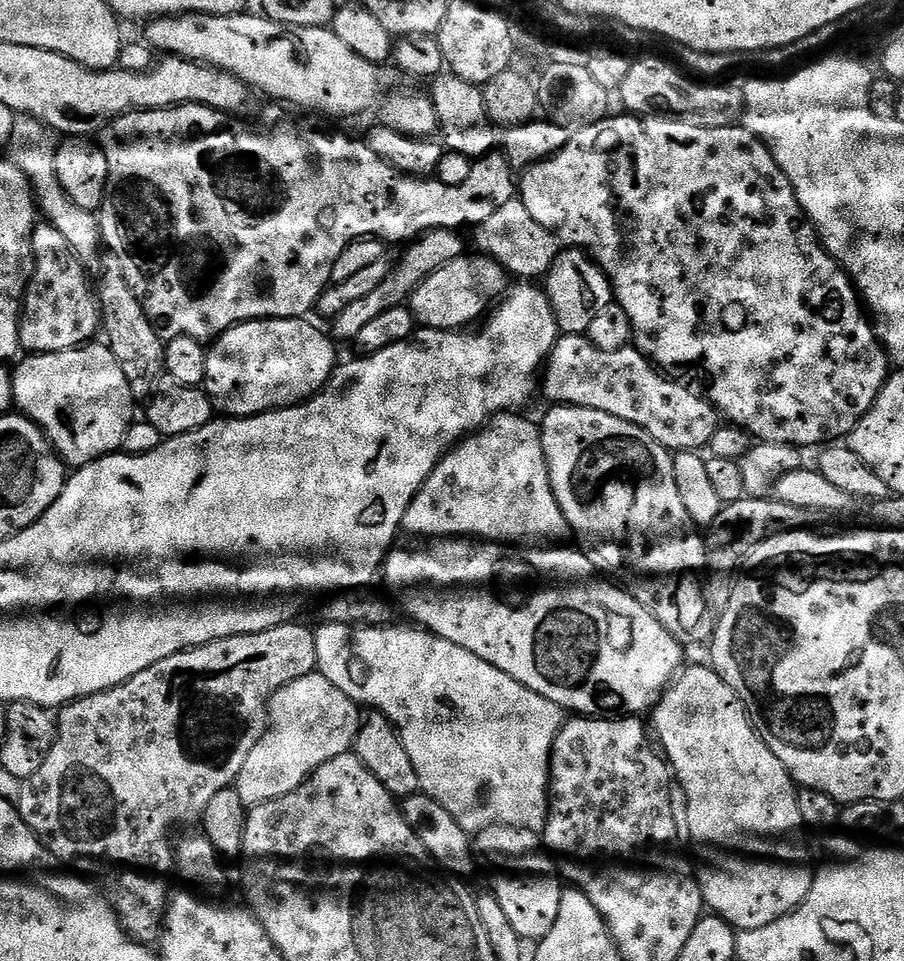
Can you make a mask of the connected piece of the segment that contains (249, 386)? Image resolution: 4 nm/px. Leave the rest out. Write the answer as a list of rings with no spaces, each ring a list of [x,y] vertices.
[[[308,318],[247,320],[244,324],[227,328],[221,336],[217,336],[208,348],[206,378],[202,385],[212,399],[213,409],[228,418],[243,418],[270,412],[274,408],[293,408],[295,404],[303,404],[317,396],[328,385],[328,380],[338,367],[335,348],[337,345],[325,329],[324,333],[310,321]]]

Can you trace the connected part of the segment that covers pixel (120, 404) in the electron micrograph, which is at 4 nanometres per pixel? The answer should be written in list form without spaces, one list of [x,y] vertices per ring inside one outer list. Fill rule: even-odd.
[[[96,343],[65,352],[25,355],[12,372],[15,407],[44,431],[61,460],[73,469],[121,451],[126,430],[134,422],[134,385],[126,382],[111,348]]]

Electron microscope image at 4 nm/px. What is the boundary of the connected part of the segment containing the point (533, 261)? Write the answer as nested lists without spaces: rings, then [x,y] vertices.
[[[519,198],[506,202],[506,206],[501,206],[492,217],[486,218],[486,222],[479,225],[476,234],[476,240],[480,243],[479,251],[491,260],[497,260],[504,271],[513,277],[520,276],[516,278],[547,277],[552,263],[556,261],[556,255],[562,250],[552,232],[546,230],[546,226],[534,222],[530,210],[526,210]]]

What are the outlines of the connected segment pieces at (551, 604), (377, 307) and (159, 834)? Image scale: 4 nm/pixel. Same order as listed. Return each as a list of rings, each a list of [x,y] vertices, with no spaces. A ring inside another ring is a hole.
[[[432,538],[417,544],[420,544],[417,548],[397,547],[389,551],[382,565],[382,580],[384,576],[385,582],[388,583],[387,591],[398,608],[400,603],[401,610],[412,619],[409,621],[425,632],[433,632],[436,636],[442,637],[446,642],[454,642],[454,646],[462,646],[462,650],[470,650],[470,654],[478,654],[482,662],[490,662],[490,666],[498,666],[502,674],[510,674],[514,682],[522,682],[522,686],[534,690],[534,694],[542,694],[542,698],[554,702],[558,707],[563,708],[565,713],[601,718],[619,718],[647,713],[656,707],[665,688],[685,667],[685,645],[676,640],[674,634],[670,634],[670,630],[666,630],[666,626],[662,626],[662,622],[658,622],[658,618],[650,614],[646,606],[642,606],[642,602],[634,599],[631,592],[623,587],[620,589],[607,584],[612,582],[597,575],[592,563],[575,547],[572,549],[560,548],[564,546],[505,546],[500,542],[477,542],[472,538]]]
[[[447,228],[446,230],[436,230],[428,232],[427,235],[419,237],[415,242],[409,243],[403,249],[404,257],[389,271],[388,275],[371,294],[366,294],[366,298],[358,298],[358,302],[350,302],[342,314],[338,314],[331,321],[330,332],[337,341],[348,340],[354,342],[358,338],[358,333],[366,327],[373,318],[380,317],[386,310],[405,307],[409,303],[413,290],[419,286],[427,276],[434,274],[442,266],[454,262],[454,258],[465,255],[466,248],[460,241],[459,231]]]
[[[296,623],[280,624],[270,630],[231,636],[197,648],[187,648],[185,652],[179,652],[170,658],[162,658],[162,662],[154,662],[154,666],[142,670],[142,674],[134,674],[134,678],[110,690],[95,692],[93,696],[83,696],[81,700],[73,700],[71,704],[63,705],[59,709],[56,722],[56,741],[50,754],[46,754],[46,762],[42,762],[36,773],[23,781],[22,794],[14,803],[19,808],[20,817],[24,819],[26,826],[30,826],[32,833],[44,843],[45,848],[57,861],[65,860],[68,864],[76,864],[80,860],[82,867],[89,868],[92,872],[101,871],[99,887],[116,911],[124,931],[137,944],[155,945],[164,934],[164,916],[168,913],[170,899],[167,880],[168,875],[173,875],[176,866],[174,840],[168,835],[183,824],[199,825],[204,819],[204,811],[210,798],[214,798],[218,790],[226,790],[235,785],[238,774],[242,774],[242,766],[246,762],[246,757],[250,755],[250,750],[258,746],[262,734],[268,729],[268,704],[272,701],[272,696],[278,690],[282,690],[282,686],[298,678],[306,678],[311,672],[317,671],[318,646],[315,631],[311,627],[308,629],[304,624]]]

